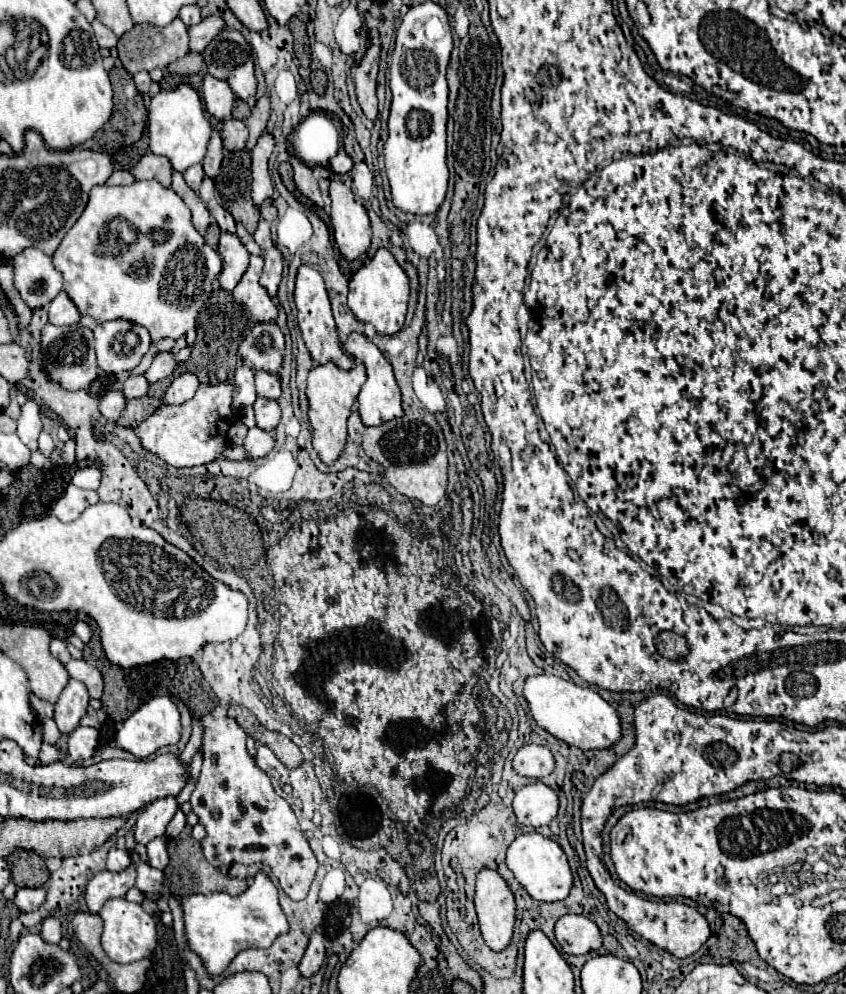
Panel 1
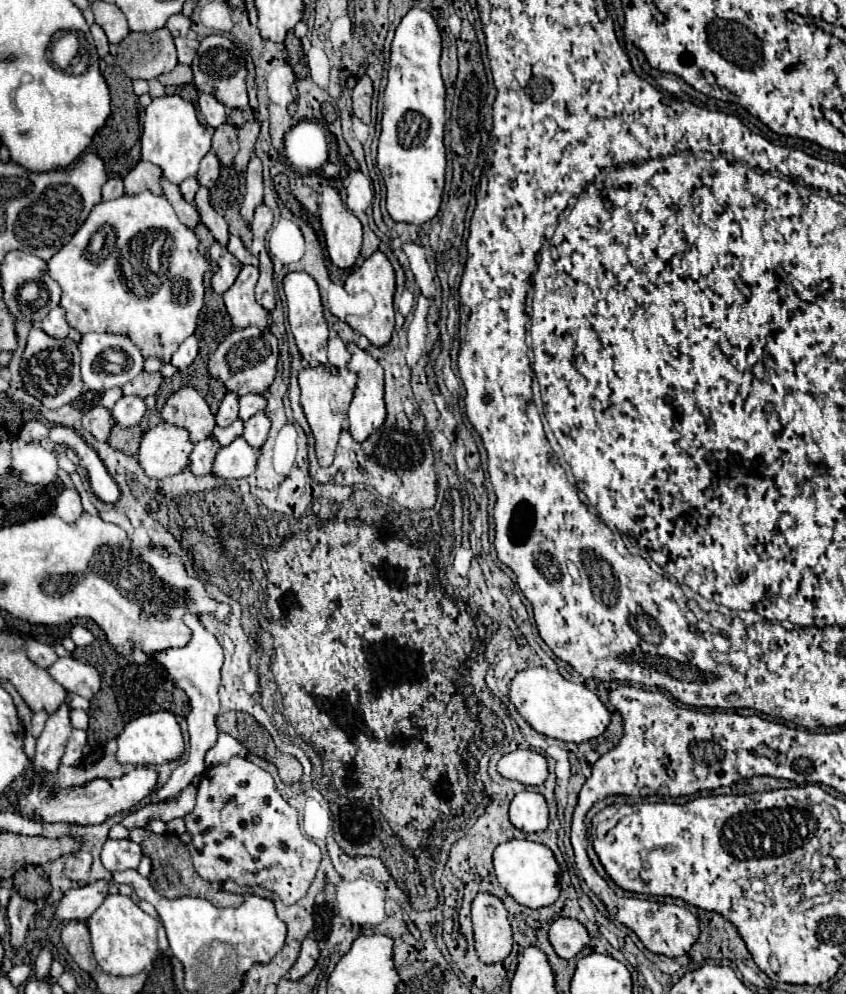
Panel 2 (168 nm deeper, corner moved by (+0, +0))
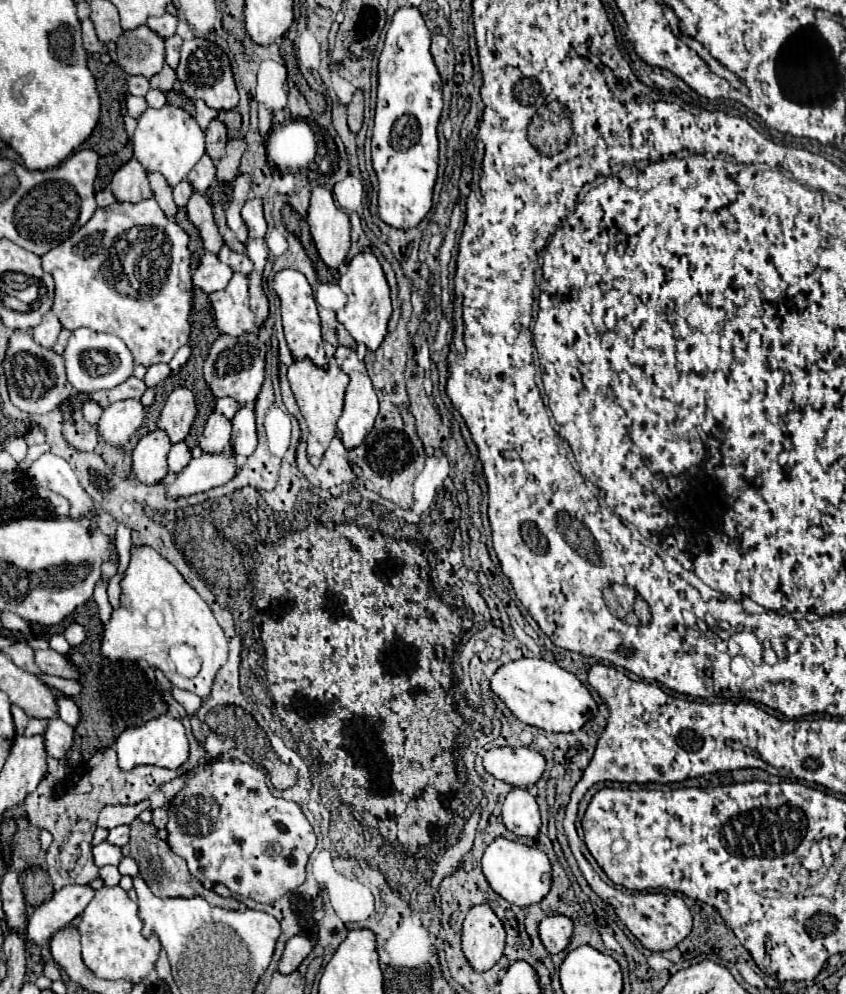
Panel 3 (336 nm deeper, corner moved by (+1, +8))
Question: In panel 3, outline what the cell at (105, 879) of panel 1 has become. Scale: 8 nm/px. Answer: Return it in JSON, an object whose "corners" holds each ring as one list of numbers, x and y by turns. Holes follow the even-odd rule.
{"corners":[[66,885,60,891,54,891,54,895,36,907,28,919,28,939,44,945,58,929,70,925,72,919,86,909,92,897,94,889,90,885]]}

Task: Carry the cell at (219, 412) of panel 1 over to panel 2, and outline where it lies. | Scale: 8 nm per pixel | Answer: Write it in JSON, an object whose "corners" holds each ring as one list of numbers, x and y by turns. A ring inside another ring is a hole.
{"corners":[[159,423,149,429,139,445,139,465,151,479,165,479,181,473,189,465,193,443,187,429,169,423]]}

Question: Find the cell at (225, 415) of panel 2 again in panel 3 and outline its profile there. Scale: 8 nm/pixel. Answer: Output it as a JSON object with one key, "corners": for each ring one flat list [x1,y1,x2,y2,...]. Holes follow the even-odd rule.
{"corners":[[214,411,208,417,206,429,200,437,200,447,206,453,216,453,218,449,224,449,230,443,230,431,232,431,232,423,230,419,226,419,222,413]]}

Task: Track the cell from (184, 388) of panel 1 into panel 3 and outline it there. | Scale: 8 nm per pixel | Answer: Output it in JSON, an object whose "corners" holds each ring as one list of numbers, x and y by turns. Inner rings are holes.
{"corners":[[178,387,168,395,158,419,158,427,166,429,172,443,184,441,190,433,196,413,198,409,194,393,186,387]]}

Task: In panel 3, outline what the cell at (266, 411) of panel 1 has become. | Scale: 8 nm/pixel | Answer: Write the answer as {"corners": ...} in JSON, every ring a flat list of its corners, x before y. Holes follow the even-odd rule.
{"corners":[[244,405,236,417,232,419,232,439,230,443,234,445,234,451,238,455,252,455,258,443,258,435,256,435,256,417,254,417,254,409]]}

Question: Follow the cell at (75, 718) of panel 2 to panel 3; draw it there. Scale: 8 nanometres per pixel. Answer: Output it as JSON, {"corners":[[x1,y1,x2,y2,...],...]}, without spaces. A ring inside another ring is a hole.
{"corners":[[60,697,58,699,58,717,60,719,64,719,68,725,78,725,78,721,80,721,80,713,78,713,78,705,72,701,72,699,68,699,68,697]]}

